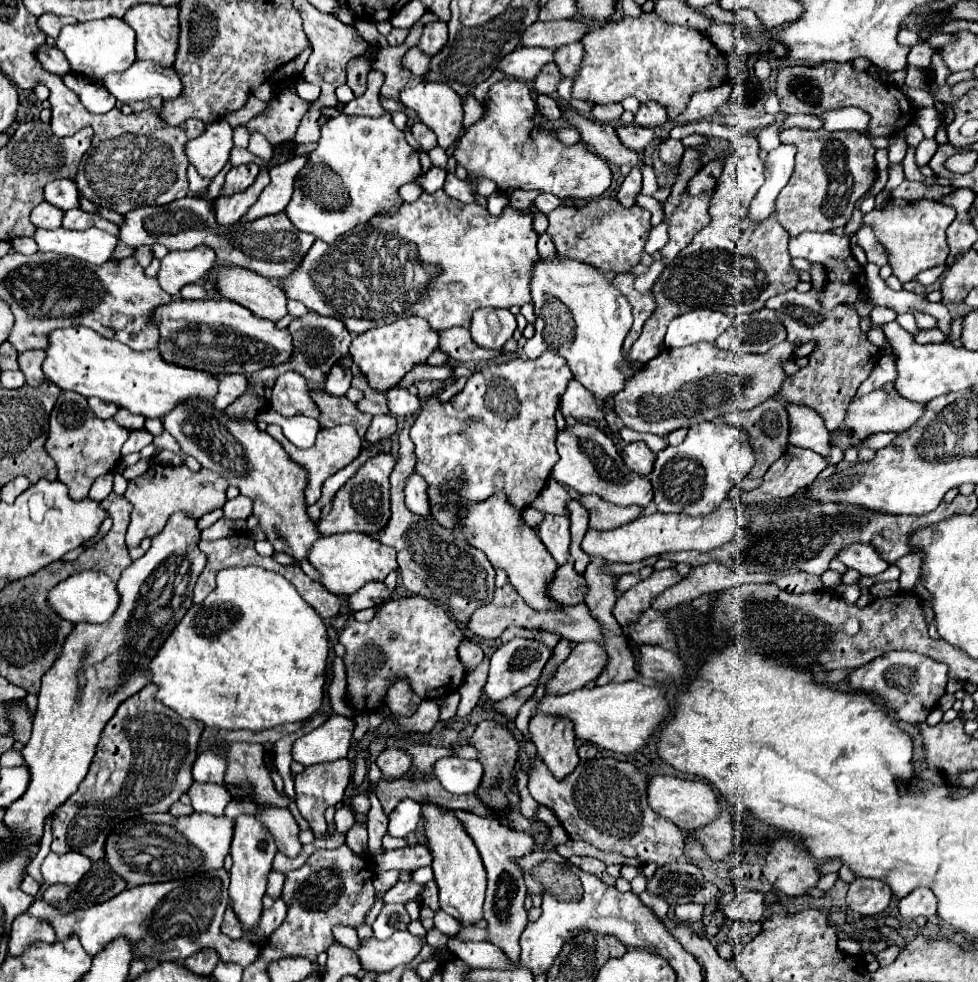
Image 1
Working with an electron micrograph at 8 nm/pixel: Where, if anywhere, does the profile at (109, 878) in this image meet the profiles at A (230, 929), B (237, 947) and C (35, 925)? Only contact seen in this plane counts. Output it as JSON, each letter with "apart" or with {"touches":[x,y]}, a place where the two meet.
{"A":"apart","B":{"touches":[80,908]},"C":"apart"}

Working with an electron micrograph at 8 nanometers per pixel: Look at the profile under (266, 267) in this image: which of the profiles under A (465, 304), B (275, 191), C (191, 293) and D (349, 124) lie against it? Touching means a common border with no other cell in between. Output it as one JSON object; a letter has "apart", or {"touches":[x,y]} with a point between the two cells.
{"A":{"touches":[299,262]},"B":{"touches":[261,216]},"C":"apart","D":{"touches":[297,227]}}

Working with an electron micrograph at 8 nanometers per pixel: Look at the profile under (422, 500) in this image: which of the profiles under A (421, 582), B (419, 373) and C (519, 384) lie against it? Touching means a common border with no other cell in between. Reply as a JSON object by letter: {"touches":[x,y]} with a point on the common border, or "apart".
{"A":{"touches":[407,506]},"B":"apart","C":{"touches":[426,490]}}

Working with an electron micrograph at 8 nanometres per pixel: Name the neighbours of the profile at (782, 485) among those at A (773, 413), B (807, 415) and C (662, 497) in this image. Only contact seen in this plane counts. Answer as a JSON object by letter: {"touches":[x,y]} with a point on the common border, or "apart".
{"A":{"touches":[774,461]},"B":{"touches":[808,449]},"C":{"touches":[731,491]}}

